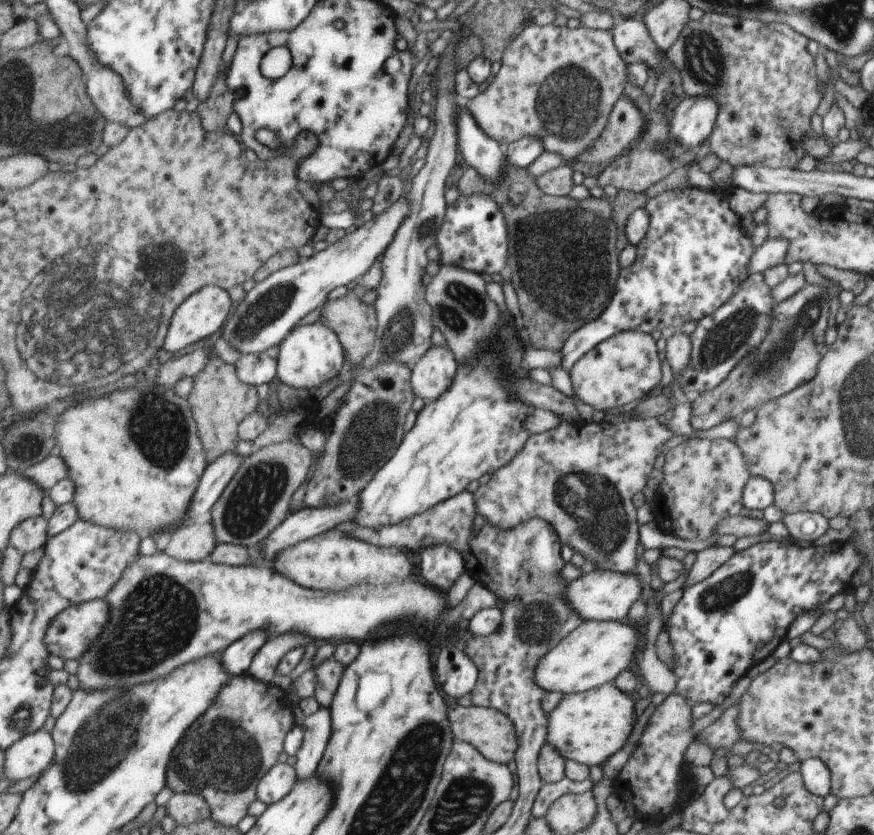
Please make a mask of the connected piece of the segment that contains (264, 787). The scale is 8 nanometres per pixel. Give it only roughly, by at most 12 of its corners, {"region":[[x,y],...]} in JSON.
{"region":[[278,763],[262,779],[259,799],[269,806],[296,788],[296,766]]}

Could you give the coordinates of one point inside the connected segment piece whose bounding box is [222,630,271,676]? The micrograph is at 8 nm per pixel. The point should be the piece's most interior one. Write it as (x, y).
(238, 658)

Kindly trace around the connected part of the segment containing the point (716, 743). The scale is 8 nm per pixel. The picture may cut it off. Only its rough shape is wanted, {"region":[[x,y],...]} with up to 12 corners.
{"region":[[739,703],[726,708],[699,739],[732,748],[741,739]]}

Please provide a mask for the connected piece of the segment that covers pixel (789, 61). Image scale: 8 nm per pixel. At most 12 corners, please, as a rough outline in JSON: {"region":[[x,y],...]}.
{"region":[[718,13],[666,52],[720,105],[710,150],[796,169],[818,92],[808,37]]}

